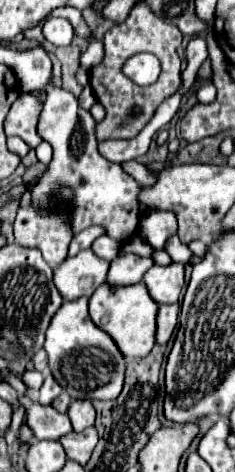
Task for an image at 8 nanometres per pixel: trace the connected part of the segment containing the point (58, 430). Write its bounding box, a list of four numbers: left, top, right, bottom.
[22,398,72,440]

